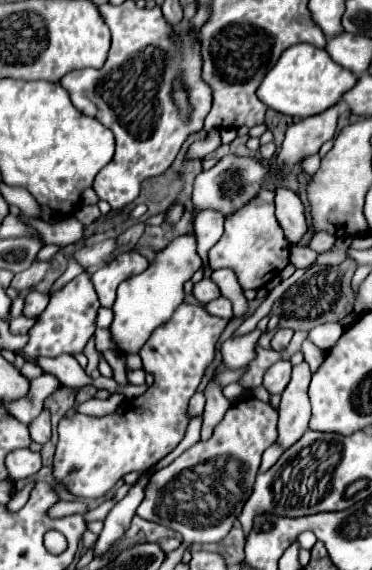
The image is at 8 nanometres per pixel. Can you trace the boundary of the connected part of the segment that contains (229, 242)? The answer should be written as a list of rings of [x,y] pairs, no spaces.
[[[262,189],[258,197],[252,199],[252,203],[226,219],[224,235],[208,251],[208,265],[212,269],[234,269],[242,289],[260,289],[278,277],[280,271],[288,265],[288,249],[290,247],[274,217],[274,191]]]

